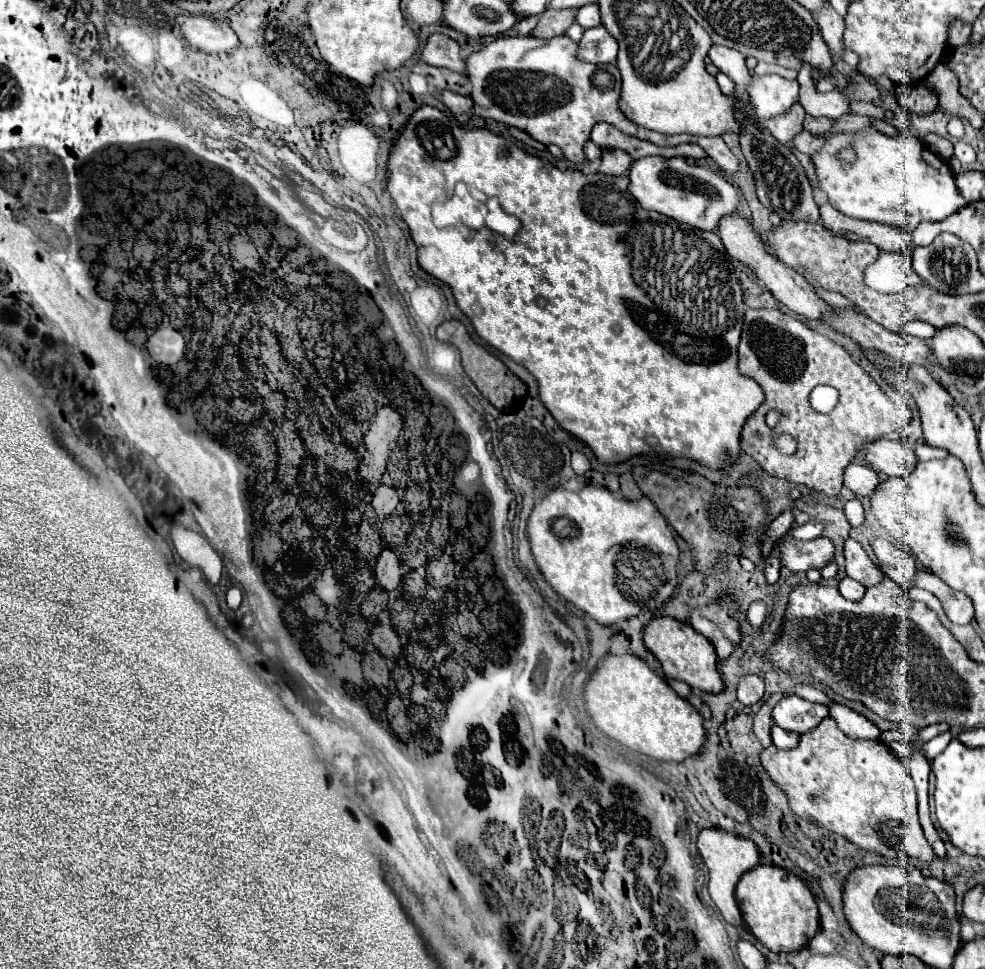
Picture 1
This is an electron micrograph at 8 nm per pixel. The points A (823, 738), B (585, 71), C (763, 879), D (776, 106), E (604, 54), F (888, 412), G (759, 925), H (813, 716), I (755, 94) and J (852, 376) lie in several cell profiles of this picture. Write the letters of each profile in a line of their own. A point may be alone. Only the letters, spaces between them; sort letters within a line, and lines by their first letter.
A
B
C G
D I
E
F J
H

